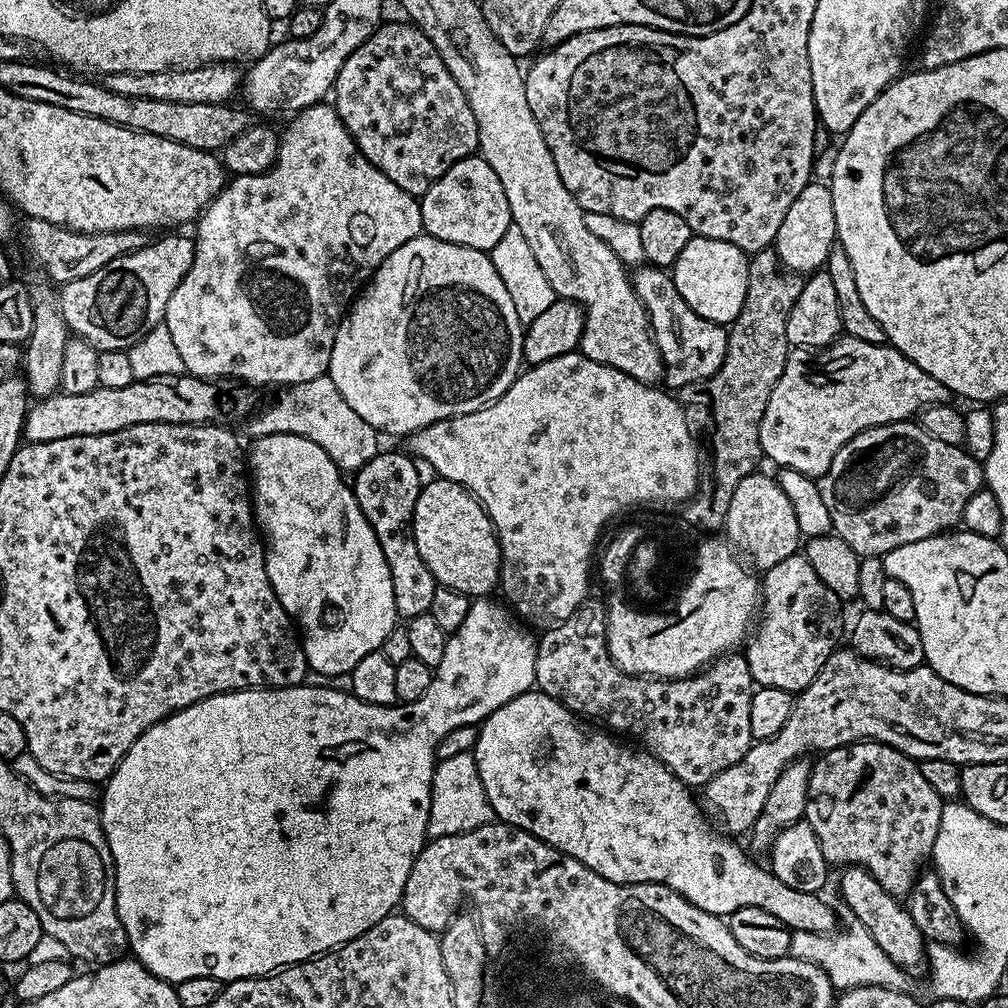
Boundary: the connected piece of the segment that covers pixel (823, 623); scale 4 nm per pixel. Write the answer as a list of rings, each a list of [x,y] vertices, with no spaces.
[[[802,554],[778,562],[767,569],[763,576],[762,603],[758,608],[758,619],[755,621],[754,631],[747,637],[742,654],[748,660],[750,674],[759,687],[777,688],[798,694],[806,686],[810,686],[810,682],[814,682],[826,658],[830,658],[830,654],[835,652],[841,643],[840,627],[844,624],[844,616],[840,613],[842,601],[834,594],[834,590],[825,586],[818,574],[814,574],[814,566],[810,566],[810,562]]]

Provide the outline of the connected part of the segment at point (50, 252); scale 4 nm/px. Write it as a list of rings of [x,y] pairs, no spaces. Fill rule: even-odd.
[[[28,218],[24,224],[24,252],[45,272],[53,285],[74,282],[74,278],[86,278],[86,274],[94,274],[94,270],[102,270],[106,262],[114,262],[127,252],[138,250],[146,242],[143,231],[135,232],[75,232],[69,228],[58,226],[54,222],[46,222],[42,218]]]

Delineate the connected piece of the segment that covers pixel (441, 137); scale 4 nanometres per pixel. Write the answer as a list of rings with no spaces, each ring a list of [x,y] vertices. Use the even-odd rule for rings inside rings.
[[[411,22],[403,23],[381,23],[376,32],[342,62],[342,70],[338,70],[330,96],[338,118],[342,118],[360,153],[378,166],[394,186],[419,198],[434,181],[446,174],[446,170],[450,170],[450,166],[454,166],[454,162],[473,155],[479,149],[480,139],[474,110],[470,110],[462,86],[454,82],[424,31]]]

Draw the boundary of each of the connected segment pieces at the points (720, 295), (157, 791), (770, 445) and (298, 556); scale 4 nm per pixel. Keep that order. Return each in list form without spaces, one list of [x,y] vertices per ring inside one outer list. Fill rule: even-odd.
[[[693,235],[690,242],[678,254],[670,275],[678,294],[702,318],[715,324],[731,326],[742,310],[746,299],[749,257],[738,246],[725,240],[715,240],[705,236]]]
[[[480,598],[473,603],[470,614],[466,614],[466,622],[462,622],[462,626],[451,637],[450,643],[446,646],[446,654],[442,654],[442,662],[433,671],[430,687],[427,688],[426,694],[422,694],[422,698],[418,698],[418,702],[410,702],[409,704],[397,702],[386,706],[378,706],[377,704],[362,702],[351,692],[319,686],[312,687],[306,683],[297,684],[295,688],[247,688],[237,692],[223,692],[217,696],[199,700],[198,703],[191,704],[189,708],[183,708],[182,711],[175,712],[172,716],[167,716],[162,722],[150,726],[150,730],[143,732],[138,738],[138,742],[134,742],[134,746],[130,746],[130,750],[124,755],[120,765],[108,777],[102,788],[104,801],[99,801],[98,804],[100,821],[104,826],[104,833],[110,846],[110,854],[116,871],[116,913],[126,930],[128,946],[135,960],[146,970],[150,970],[150,974],[167,980],[173,986],[186,982],[186,978],[206,978],[207,976],[218,978],[221,982],[245,980],[251,976],[267,976],[279,969],[288,967],[289,964],[301,964],[302,961],[310,960],[313,956],[322,956],[325,952],[331,952],[333,948],[338,948],[340,945],[358,938],[382,918],[393,915],[395,908],[392,907],[397,907],[400,904],[406,886],[406,878],[410,878],[410,870],[414,866],[414,858],[418,858],[418,854],[424,849],[424,845],[429,839],[430,794],[432,793],[434,770],[438,763],[436,759],[438,742],[442,738],[446,738],[446,734],[450,734],[450,730],[467,724],[479,725],[488,715],[494,710],[498,710],[506,702],[518,698],[524,692],[533,691],[536,682],[537,641],[534,636],[532,640],[531,634],[524,629],[527,627],[503,603],[500,604],[495,604],[492,598]]]
[[[841,335],[827,348],[792,348],[789,351],[782,378],[778,378],[778,386],[774,386],[770,402],[766,402],[766,414],[762,414],[760,445],[764,456],[772,459],[776,466],[819,478],[830,470],[830,462],[834,462],[834,454],[838,454],[840,447],[859,432],[879,424],[912,420],[931,404],[947,404],[949,400],[948,388],[942,386],[938,378],[930,378],[922,366],[914,366],[914,362],[897,348]]]
[[[276,433],[273,436],[262,436],[253,439],[250,444],[250,484],[254,489],[254,515],[259,531],[266,541],[266,574],[270,578],[270,586],[274,586],[274,594],[278,594],[278,602],[288,611],[288,615],[298,625],[299,635],[302,637],[304,653],[308,659],[308,666],[317,677],[346,675],[366,658],[366,654],[379,652],[384,647],[386,634],[398,626],[396,607],[394,606],[394,582],[390,578],[390,566],[382,554],[382,546],[370,526],[370,522],[362,514],[356,501],[356,493],[344,481],[345,473],[322,450],[321,446],[308,441],[304,437],[293,436],[290,433]]]

